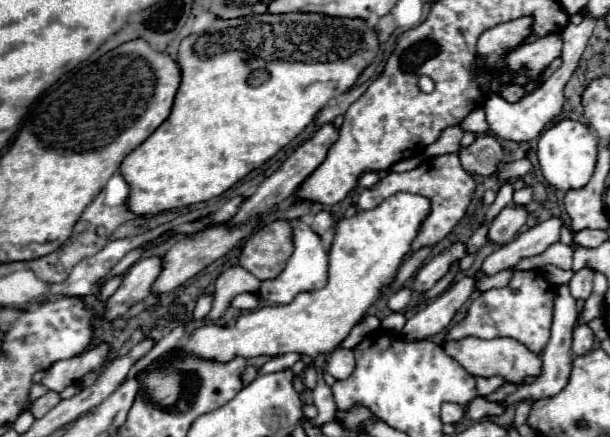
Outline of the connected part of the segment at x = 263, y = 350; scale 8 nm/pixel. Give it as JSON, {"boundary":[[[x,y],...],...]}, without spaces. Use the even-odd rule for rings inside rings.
{"boundary":[[[394,194],[394,196],[386,198],[380,206],[376,206],[374,210],[354,214],[352,218],[342,218],[338,222],[334,244],[330,250],[330,276],[328,276],[328,284],[324,288],[312,290],[312,292],[302,292],[290,304],[284,304],[284,306],[256,308],[248,314],[238,316],[234,326],[204,324],[204,326],[196,328],[184,340],[184,344],[180,344],[174,350],[174,354],[168,356],[166,360],[174,360],[174,358],[178,358],[178,354],[188,354],[188,356],[196,356],[196,358],[224,364],[224,362],[230,362],[232,358],[238,358],[238,356],[242,356],[242,358],[282,356],[288,352],[308,354],[312,360],[316,360],[318,354],[326,354],[326,352],[330,352],[330,348],[334,350],[336,344],[340,344],[350,334],[350,330],[362,320],[364,312],[378,300],[380,292],[394,280],[394,274],[398,272],[404,254],[410,250],[410,244],[418,232],[418,226],[422,222],[422,218],[426,218],[428,210],[430,210],[430,202],[422,196]]]}

